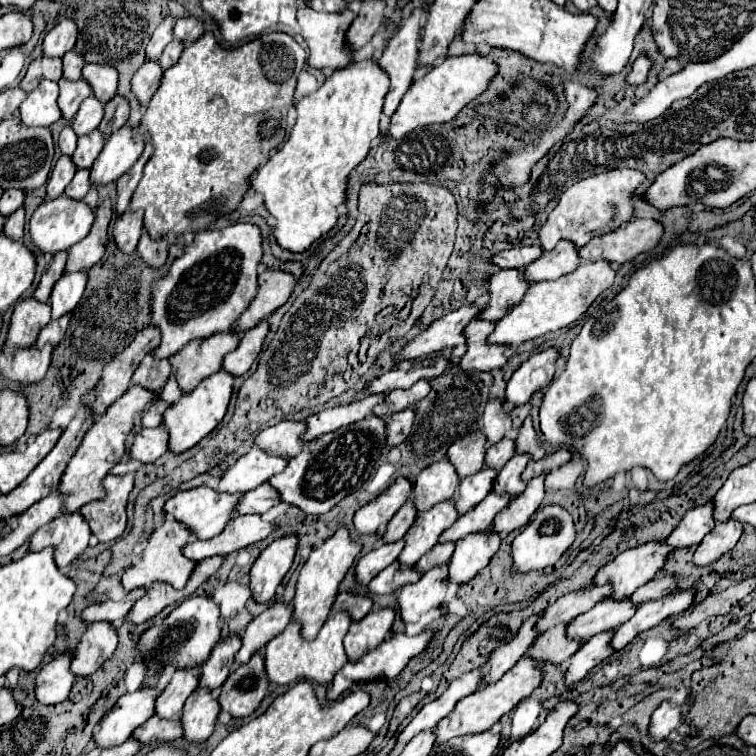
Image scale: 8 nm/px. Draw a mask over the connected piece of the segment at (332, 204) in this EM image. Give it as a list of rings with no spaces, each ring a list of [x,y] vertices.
[[[364,60],[336,70],[318,92],[308,94],[296,104],[296,124],[290,130],[286,144],[262,164],[250,178],[250,186],[264,200],[266,210],[276,218],[274,238],[280,248],[288,252],[306,252],[316,240],[326,236],[338,224],[338,206],[346,204],[348,176],[368,156],[370,144],[378,138],[378,122],[382,116],[382,102],[388,92],[388,76],[380,70],[378,62]]]

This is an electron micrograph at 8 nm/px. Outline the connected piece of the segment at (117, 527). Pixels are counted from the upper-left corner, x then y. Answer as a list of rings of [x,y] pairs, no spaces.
[[[134,472],[126,476],[108,474],[108,478],[104,478],[106,496],[80,508],[98,542],[112,542],[126,530],[126,500],[134,486],[134,476]]]

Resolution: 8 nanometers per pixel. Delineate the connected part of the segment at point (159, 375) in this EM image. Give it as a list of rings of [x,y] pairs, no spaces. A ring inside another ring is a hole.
[[[146,354],[142,364],[136,368],[132,376],[132,386],[140,384],[146,390],[154,390],[154,394],[160,394],[164,384],[170,378],[170,362],[168,360],[154,360],[152,354]]]

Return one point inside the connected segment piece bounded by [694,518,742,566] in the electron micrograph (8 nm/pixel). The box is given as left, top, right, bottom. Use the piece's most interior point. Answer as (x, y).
(723, 538)

